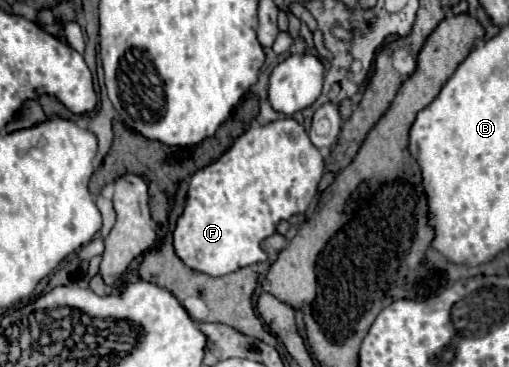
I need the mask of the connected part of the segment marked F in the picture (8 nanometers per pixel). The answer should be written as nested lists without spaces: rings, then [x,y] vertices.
[[[253,120],[249,127],[240,138],[236,138],[228,152],[224,152],[216,162],[198,170],[192,176],[188,202],[174,230],[176,254],[184,260],[186,266],[210,276],[226,276],[244,266],[264,262],[266,254],[262,252],[260,242],[276,234],[276,228],[282,220],[290,220],[298,212],[306,212],[306,208],[316,196],[318,182],[324,174],[320,150],[310,142],[306,128],[298,120],[274,120],[264,128]]]

